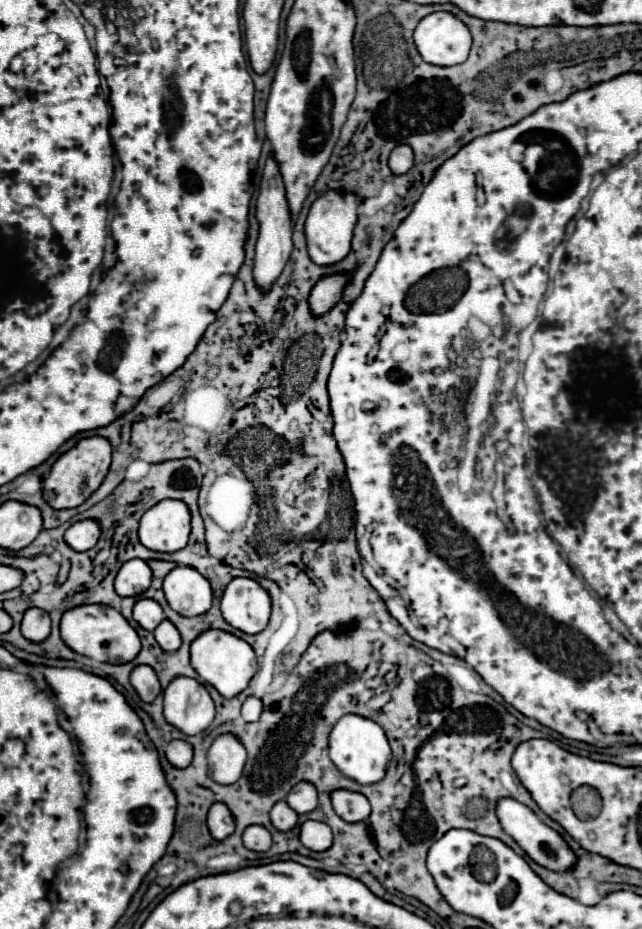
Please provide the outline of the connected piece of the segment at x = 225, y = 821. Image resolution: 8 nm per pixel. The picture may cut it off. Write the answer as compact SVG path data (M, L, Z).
M221 803L213 805L209 809L209 819L207 819L207 825L209 825L209 831L211 831L211 837L215 841L223 841L225 837L233 835L235 831L235 821L233 821L233 815L229 813L229 809Z

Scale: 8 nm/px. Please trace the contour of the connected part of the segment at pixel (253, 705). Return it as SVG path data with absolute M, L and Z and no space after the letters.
M247 697L247 701L243 703L241 707L241 717L247 721L247 723L253 723L253 721L259 721L259 715L261 715L261 701L257 697Z

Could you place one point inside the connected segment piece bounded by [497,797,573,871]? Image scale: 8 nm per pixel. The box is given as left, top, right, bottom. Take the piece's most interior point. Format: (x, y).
(545, 846)

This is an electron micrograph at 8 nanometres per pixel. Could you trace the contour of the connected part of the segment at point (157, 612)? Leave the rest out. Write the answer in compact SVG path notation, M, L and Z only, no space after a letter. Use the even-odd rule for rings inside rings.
M139 599L133 607L133 619L147 631L153 631L163 619L163 609L153 599Z

